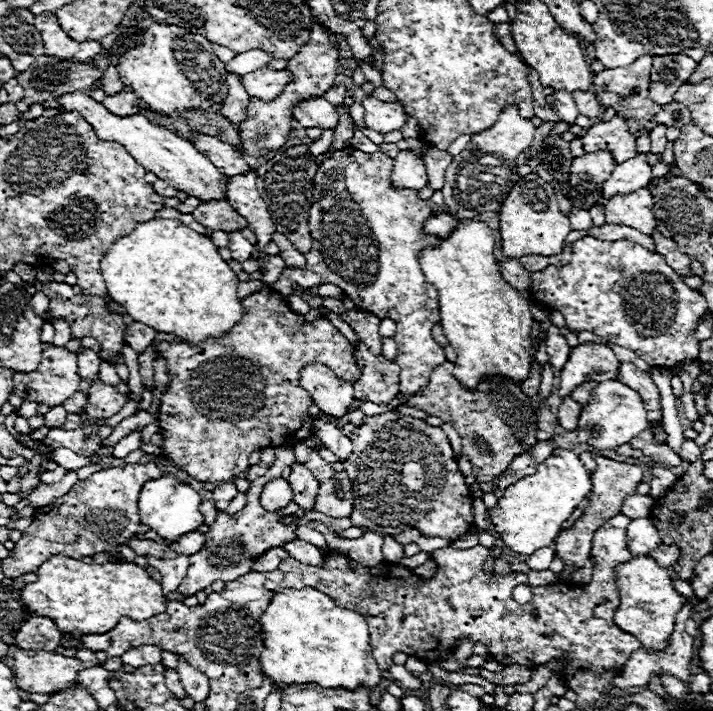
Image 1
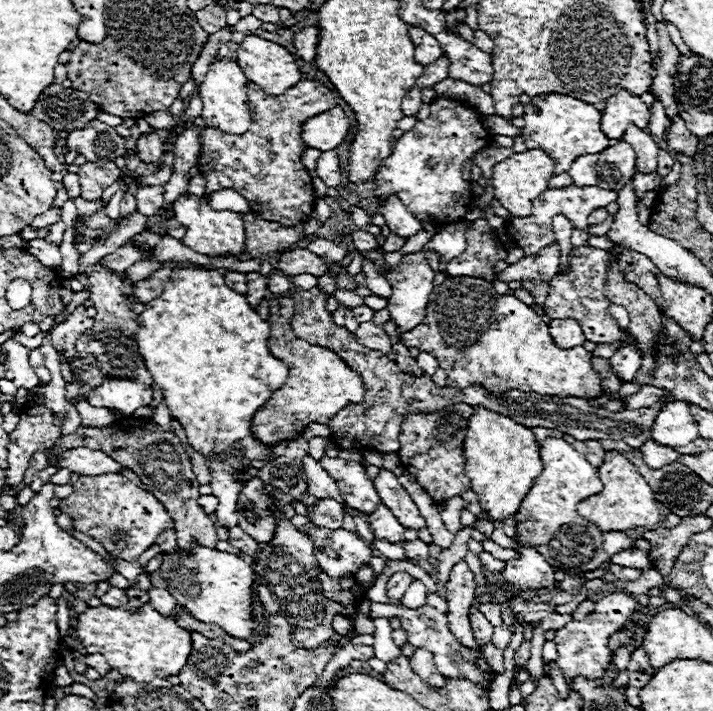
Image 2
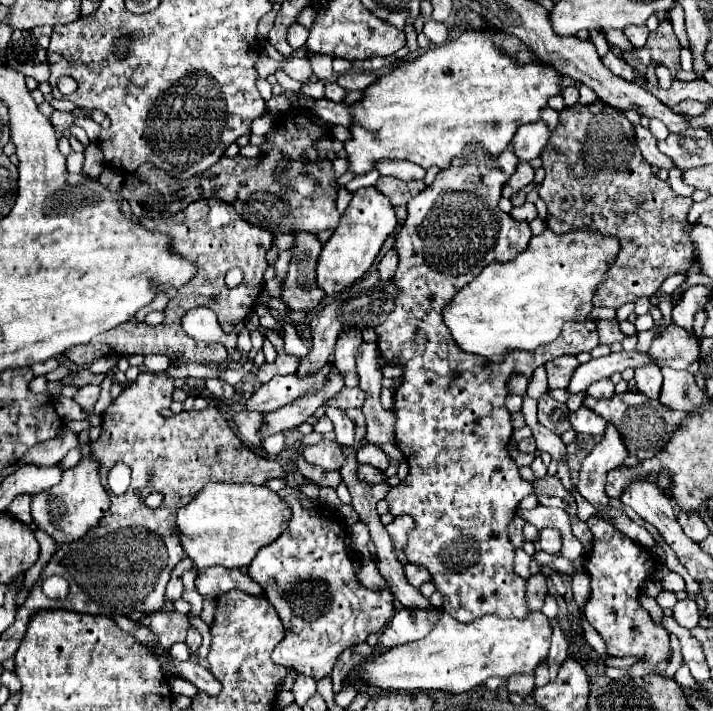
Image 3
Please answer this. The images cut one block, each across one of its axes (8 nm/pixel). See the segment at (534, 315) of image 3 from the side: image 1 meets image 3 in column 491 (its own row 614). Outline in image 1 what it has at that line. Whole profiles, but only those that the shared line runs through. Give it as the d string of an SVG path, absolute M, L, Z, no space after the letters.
M284 588L270 600L260 624L266 644L260 666L276 684L320 684L322 688L346 690L364 686L378 692L382 670L372 658L368 624L362 614L336 606L332 598L316 588Z

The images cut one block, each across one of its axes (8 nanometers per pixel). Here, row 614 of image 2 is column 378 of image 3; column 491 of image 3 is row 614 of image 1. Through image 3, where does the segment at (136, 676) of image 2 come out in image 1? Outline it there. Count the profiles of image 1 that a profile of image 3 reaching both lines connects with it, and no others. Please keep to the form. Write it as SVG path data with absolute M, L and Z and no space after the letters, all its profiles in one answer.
M54 554L48 558L40 568L38 568L38 580L34 584L28 584L20 590L20 598L26 604L26 608L32 614L48 616L60 626L60 632L72 634L78 630L80 634L104 634L112 630L122 616L132 618L132 620L144 620L150 618L152 614L162 614L168 598L164 598L160 582L156 582L144 568L132 564L132 562L122 562L122 564L86 564L82 560L74 560L62 554Z

